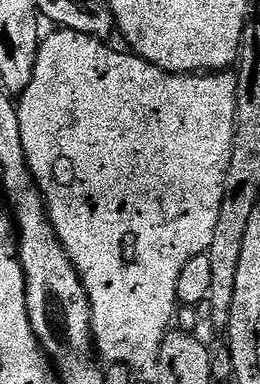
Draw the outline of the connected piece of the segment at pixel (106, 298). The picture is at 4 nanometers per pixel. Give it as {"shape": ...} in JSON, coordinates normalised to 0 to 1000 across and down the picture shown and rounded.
{"shape":[[[204,78],[162,102],[142,130],[142,188],[100,240],[77,242],[65,292],[85,331],[85,370],[115,430],[177,438],[250,544],[215,557],[208,583],[219,615],[281,674],[300,714],[327,737],[358,797],[358,841],[377,875],[381,917],[408,940],[500,948],[512,958],[600,951],[619,904],[654,872],[650,841],[688,805],[681,758],[688,724],[708,695],[742,672],[808,654],[827,620],[831,589],[846,578],[850,542],[873,523],[873,482],[885,477],[885,438],[896,427],[896,378],[912,344],[912,221],[915,201],[892,185],[808,188],[800,193],[669,193],[554,156],[508,133],[446,135],[415,125],[400,102],[338,94],[315,83]]]}

